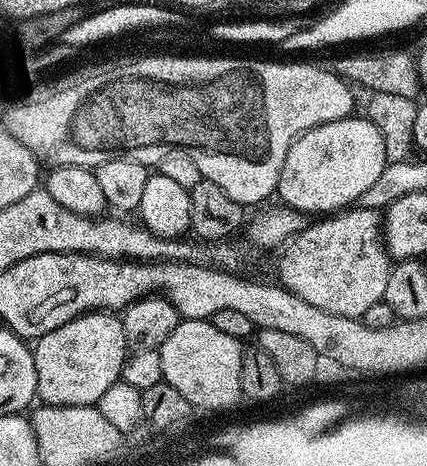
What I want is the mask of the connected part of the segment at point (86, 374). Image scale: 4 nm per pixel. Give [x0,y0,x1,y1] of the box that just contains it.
[35,309,130,407]

